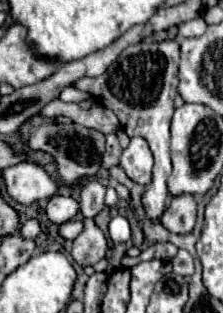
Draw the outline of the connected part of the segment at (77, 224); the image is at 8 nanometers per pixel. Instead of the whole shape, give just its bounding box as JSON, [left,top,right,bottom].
[60,220,84,240]

